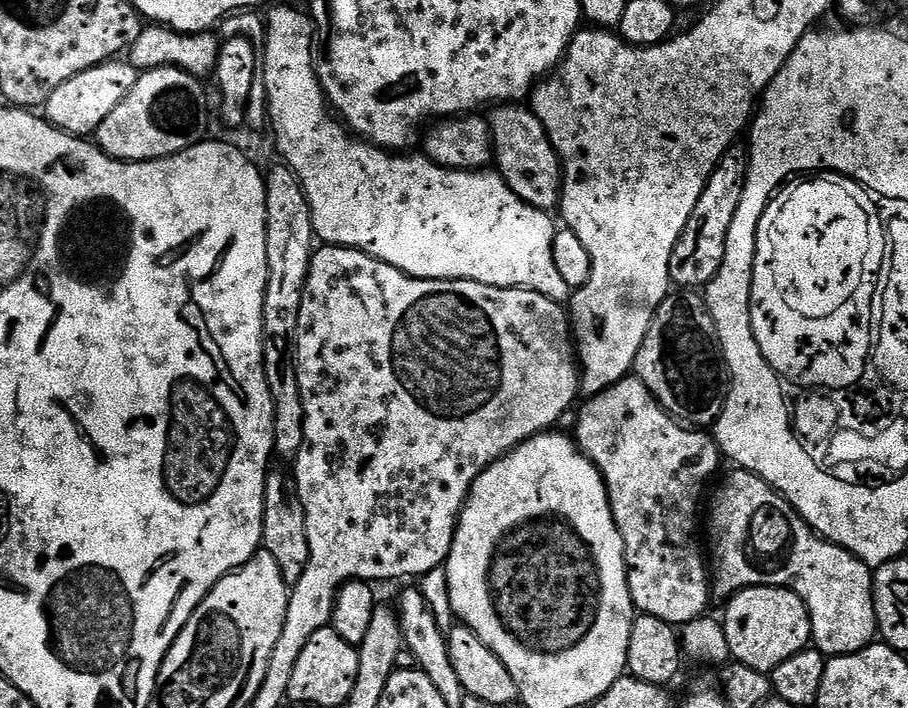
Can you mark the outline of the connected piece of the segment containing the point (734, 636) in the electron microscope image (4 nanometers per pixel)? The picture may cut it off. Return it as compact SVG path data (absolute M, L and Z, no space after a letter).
M743 588L733 596L727 597L722 615L726 646L729 657L750 670L771 672L786 658L794 658L803 648L809 647L812 640L812 620L808 616L808 607L789 588Z

